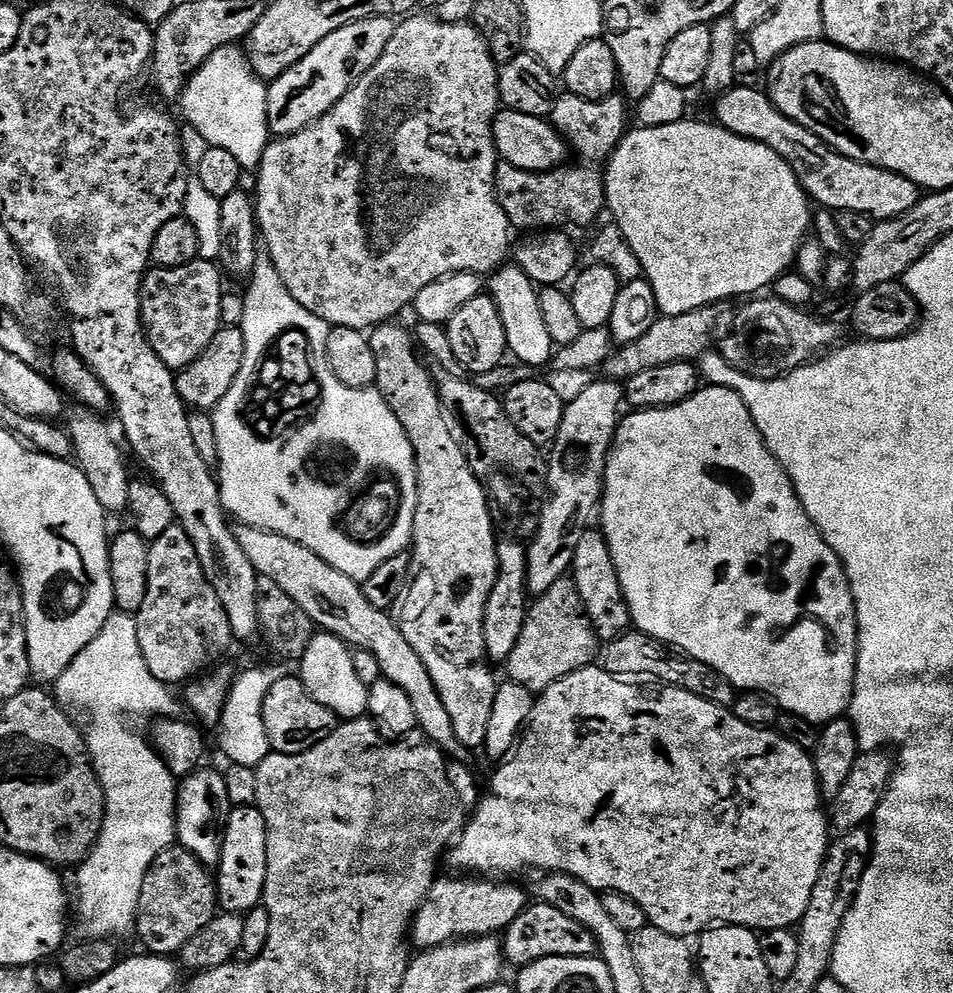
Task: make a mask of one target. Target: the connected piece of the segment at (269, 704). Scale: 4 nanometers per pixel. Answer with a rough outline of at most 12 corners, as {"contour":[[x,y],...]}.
{"contour":[[299,675],[270,686],[262,722],[271,751],[302,754],[338,717]]}

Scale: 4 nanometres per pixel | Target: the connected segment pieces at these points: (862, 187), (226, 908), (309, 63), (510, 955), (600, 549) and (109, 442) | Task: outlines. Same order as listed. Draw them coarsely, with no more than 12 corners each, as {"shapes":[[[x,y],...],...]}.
{"shapes":[[[759,87],[715,100],[715,123],[770,146],[809,201],[873,221],[920,201],[910,178],[851,160]],[[229,812],[216,895],[224,912],[261,907],[266,818]],[[397,21],[322,38],[268,84],[269,133],[326,115],[376,65]],[[529,903],[502,933],[509,965],[596,956],[594,934]],[[603,531],[582,534],[570,579],[597,641],[633,627]],[[103,415],[66,420],[74,463],[105,513],[128,507],[133,477]]]}

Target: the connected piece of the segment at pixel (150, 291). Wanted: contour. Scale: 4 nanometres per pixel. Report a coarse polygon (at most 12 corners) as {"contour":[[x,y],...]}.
{"contour":[[212,260],[153,267],[140,288],[152,349],[173,372],[222,327]]}

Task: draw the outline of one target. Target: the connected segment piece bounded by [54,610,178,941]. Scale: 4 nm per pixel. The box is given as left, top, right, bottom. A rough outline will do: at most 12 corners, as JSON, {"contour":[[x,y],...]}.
{"contour":[[113,611],[54,682],[88,719],[104,825],[75,869],[85,941],[135,929],[177,843],[177,777],[132,716],[169,685]]}

